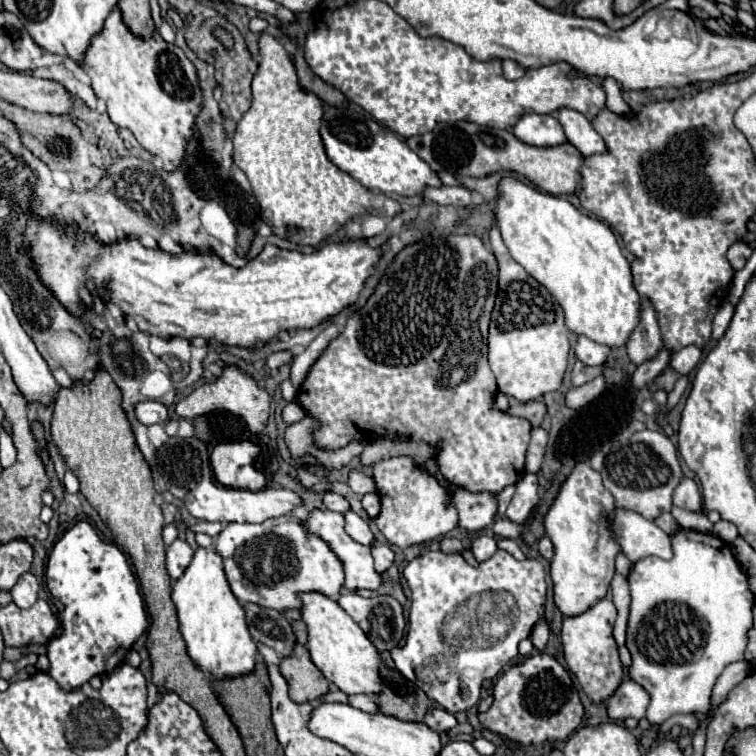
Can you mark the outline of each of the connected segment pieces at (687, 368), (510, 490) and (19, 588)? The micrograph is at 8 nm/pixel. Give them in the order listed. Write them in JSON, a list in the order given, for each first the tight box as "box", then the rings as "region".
[{"box":[670,345,702,377],"region":[[[690,345],[690,347],[684,347],[672,355],[670,367],[678,373],[678,377],[682,377],[682,375],[688,375],[698,365],[700,357],[702,357],[702,351],[698,347]]]},{"box":[498,485,514,517],"region":[[[510,485],[510,487],[506,487],[500,495],[498,495],[498,517],[502,517],[504,515],[504,511],[506,511],[506,507],[508,507],[508,503],[510,503],[510,499],[512,499],[512,495],[514,495],[514,487]]]},{"box":[12,573,38,607],"region":[[[24,573],[12,587],[12,601],[18,607],[32,607],[38,599],[38,581],[32,573]]]}]

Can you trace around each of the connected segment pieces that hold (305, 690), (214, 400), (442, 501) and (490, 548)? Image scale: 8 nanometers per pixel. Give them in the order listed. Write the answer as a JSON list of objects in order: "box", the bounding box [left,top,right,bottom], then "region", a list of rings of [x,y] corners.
[{"box":[280,643,328,703],"region":[[[296,643],[290,657],[280,659],[280,673],[288,681],[290,699],[296,703],[306,703],[328,693],[328,681],[322,677],[320,669],[312,663],[310,653],[304,645]]]},{"box":[176,367,270,435],"region":[[[226,367],[214,383],[200,385],[186,399],[182,399],[176,405],[176,415],[184,417],[184,419],[194,419],[198,415],[206,415],[206,413],[218,411],[218,409],[230,411],[230,413],[242,417],[248,425],[248,431],[252,435],[260,435],[268,423],[268,417],[270,417],[270,395],[266,389],[258,387],[252,377],[244,375],[238,367]]]},{"box":[374,457,458,547],"region":[[[392,457],[376,463],[374,479],[382,499],[382,511],[376,517],[376,525],[390,545],[412,547],[428,543],[446,535],[458,525],[458,513],[448,491],[440,487],[432,475],[416,467],[410,457]]]},{"box":[470,535,498,561],"region":[[[480,535],[480,537],[476,537],[476,539],[472,541],[472,545],[470,545],[470,551],[472,551],[472,555],[476,557],[476,561],[486,561],[486,559],[490,559],[496,549],[498,549],[498,547],[496,547],[496,539],[490,537],[490,535]]]}]

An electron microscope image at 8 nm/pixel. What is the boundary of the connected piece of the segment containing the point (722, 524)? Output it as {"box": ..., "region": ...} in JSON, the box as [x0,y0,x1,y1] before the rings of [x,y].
{"box":[714,521,738,543],"region":[[[718,521],[716,525],[714,525],[714,535],[718,535],[722,541],[726,541],[726,543],[732,543],[736,537],[738,537],[738,529],[736,529],[736,525],[734,523],[730,523],[730,521]]]}

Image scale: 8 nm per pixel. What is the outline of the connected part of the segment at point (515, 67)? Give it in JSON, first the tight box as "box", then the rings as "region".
{"box":[502,59,526,81],"region":[[[506,59],[502,65],[504,65],[504,77],[510,79],[510,81],[516,81],[516,79],[520,79],[526,73],[526,69],[522,65],[518,65],[516,61]]]}

